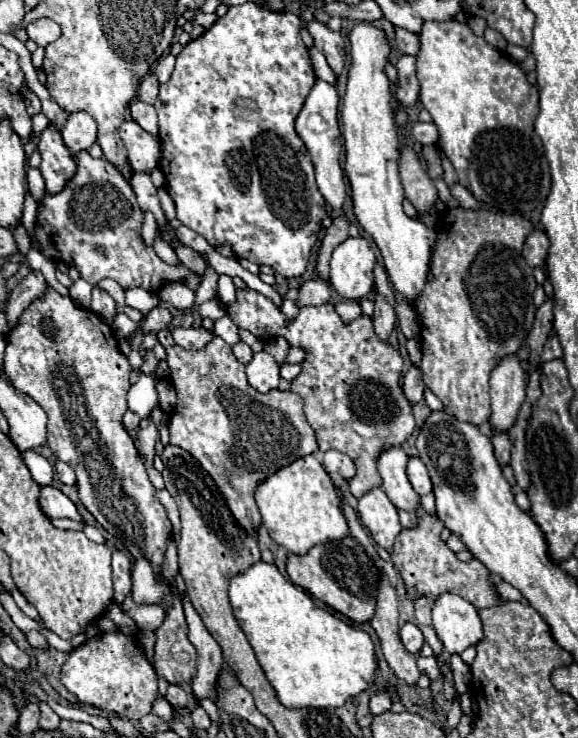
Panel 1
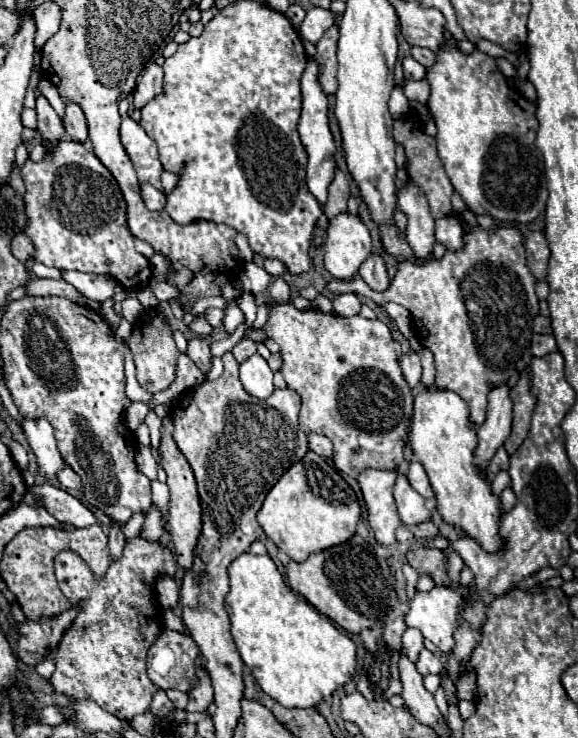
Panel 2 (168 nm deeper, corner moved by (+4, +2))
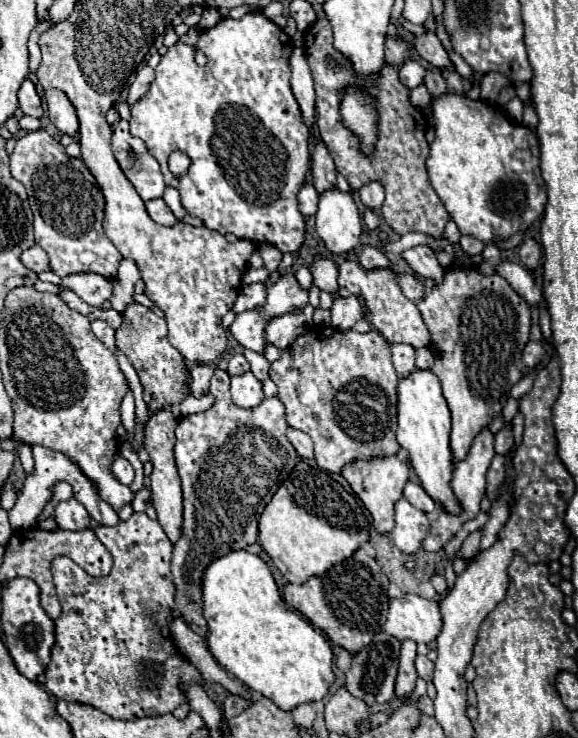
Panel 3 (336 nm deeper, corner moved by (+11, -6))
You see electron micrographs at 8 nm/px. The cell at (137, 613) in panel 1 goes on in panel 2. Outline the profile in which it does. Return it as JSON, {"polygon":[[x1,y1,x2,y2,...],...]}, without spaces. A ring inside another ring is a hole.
{"polygon":[[134,514,131,520,129,520,129,522,127,522,127,524,125,524,125,526,123,527,125,538,127,540,130,540,137,536,143,526,144,521,145,517,143,516,143,514]]}

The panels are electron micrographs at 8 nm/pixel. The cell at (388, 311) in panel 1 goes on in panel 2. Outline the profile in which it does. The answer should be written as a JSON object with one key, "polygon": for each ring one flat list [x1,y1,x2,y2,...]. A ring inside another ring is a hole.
{"polygon":[[371,254,363,266,359,268,359,276,367,282,367,286,375,292,385,292,389,288,389,278,387,278,387,268,383,264,381,256]]}

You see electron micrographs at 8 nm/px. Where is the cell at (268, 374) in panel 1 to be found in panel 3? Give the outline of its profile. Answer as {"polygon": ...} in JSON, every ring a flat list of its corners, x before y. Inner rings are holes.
{"polygon":[[246,372,242,376,232,376,230,394,234,404,240,408,254,408,264,400,262,382,252,372]]}

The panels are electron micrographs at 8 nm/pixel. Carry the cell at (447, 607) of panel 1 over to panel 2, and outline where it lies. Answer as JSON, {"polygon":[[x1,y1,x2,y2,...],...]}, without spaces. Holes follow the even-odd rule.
{"polygon":[[433,588,429,592,417,592,411,610,405,616,407,626,421,630,441,652,449,654,455,648,455,630,459,628,463,596,455,588]]}

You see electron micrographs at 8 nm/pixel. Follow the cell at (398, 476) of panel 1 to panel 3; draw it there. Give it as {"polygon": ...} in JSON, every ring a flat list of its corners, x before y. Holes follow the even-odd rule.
{"polygon":[[404,498,396,502,396,526,392,530,392,542,404,554,416,554,422,548,424,536,428,536,430,522,424,512,416,510]]}

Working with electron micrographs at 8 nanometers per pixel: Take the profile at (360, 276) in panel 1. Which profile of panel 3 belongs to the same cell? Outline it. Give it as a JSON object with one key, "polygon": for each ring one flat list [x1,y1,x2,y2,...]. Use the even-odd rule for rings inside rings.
{"polygon":[[332,188,320,194,316,232,334,256,346,256,360,244,362,220,350,192]]}

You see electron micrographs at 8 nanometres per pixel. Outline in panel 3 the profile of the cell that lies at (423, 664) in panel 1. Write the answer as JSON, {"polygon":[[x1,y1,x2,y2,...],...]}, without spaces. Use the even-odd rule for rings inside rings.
{"polygon":[[418,654,418,658,416,658,416,672,418,672,420,678,424,678,426,682,430,682,432,674,434,674,434,662,430,662,428,656]]}

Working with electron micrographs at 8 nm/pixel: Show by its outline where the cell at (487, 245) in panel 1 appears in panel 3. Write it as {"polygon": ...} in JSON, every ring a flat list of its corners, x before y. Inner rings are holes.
{"polygon":[[448,270,440,286,432,288,432,294,422,298,424,284,410,274,400,274,400,288,404,296,414,300,422,312,424,324,432,334,432,350,436,352,436,364,432,372,440,378,444,398,452,414,450,448,454,464,464,460,476,434,490,426,490,422,502,412,512,386,522,378,522,350,530,334,530,306,512,290,512,286,498,274,482,276,478,270]]}

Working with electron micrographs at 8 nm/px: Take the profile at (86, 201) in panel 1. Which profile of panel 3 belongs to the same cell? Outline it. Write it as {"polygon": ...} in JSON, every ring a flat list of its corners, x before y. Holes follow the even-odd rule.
{"polygon":[[36,130,36,132,26,132,24,136,18,138,16,148,10,154,10,170,12,176,20,180,28,192,28,200,34,212,36,244,48,252,52,272,56,272,60,278,78,272,96,272,106,278,114,278,122,254,116,250,116,246,106,238,102,230,104,196,100,192,96,178,86,168,86,164,80,158,70,158,64,146,56,142,46,130]]}

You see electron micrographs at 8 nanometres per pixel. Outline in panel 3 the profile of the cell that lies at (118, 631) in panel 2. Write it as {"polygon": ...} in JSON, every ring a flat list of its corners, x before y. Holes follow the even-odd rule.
{"polygon":[[134,512,128,520,120,520,116,526,108,528,108,526,96,526,92,528,94,532,100,532,100,542,106,546,106,550,112,554,114,558,114,566,110,570,108,576,96,578,96,576,88,576,88,572,84,568,80,568,76,562,72,562,66,556,60,556,52,562,52,574,54,574,54,586,56,586,56,594,62,606,62,614,54,620,54,634,56,634,56,642,52,646,52,662,46,668,46,690,56,696,58,700,72,700,72,702,82,702,82,704,90,704,102,712,106,712,112,718,120,718,120,720,134,720,134,718,144,718,144,716,160,716,160,714,168,714,174,712,180,704,188,702,186,694,184,694,184,686,190,684,204,684,200,672,196,670,194,664,190,664,184,656,180,656,174,638,170,634,170,622,172,618,180,618,180,612,176,610,176,602,174,602,174,594,176,594,176,586,172,584,172,572,170,572,170,558,172,558,172,542,168,540,168,536,164,534,164,530,160,528,160,524,156,520,150,520,144,512]]}

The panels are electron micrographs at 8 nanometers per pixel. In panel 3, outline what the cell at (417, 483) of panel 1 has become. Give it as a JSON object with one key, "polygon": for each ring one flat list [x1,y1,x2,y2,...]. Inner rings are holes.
{"polygon":[[408,482,406,486,404,486,404,498,414,506,414,508,418,508,418,510,422,510,422,512,432,512,434,508,436,508,436,502,426,494,426,490,420,486,420,484,416,484,416,482]]}

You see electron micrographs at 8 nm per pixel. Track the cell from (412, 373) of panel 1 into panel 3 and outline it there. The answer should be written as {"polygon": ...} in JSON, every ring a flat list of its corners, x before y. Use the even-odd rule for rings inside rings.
{"polygon":[[394,344,392,346,392,362,394,362,398,376,406,376,416,368,414,352,416,350,410,344]]}

